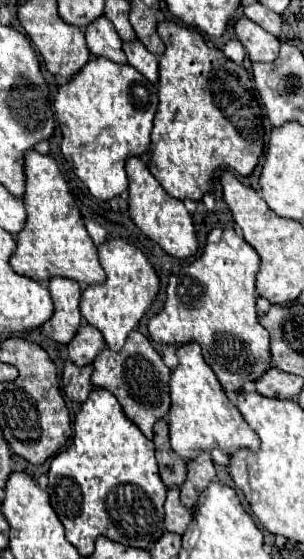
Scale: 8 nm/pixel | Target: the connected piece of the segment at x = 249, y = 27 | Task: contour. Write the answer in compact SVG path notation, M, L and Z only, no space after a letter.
M240 18L234 26L238 40L244 44L252 62L274 62L280 52L280 40L270 32L264 32L248 18Z

